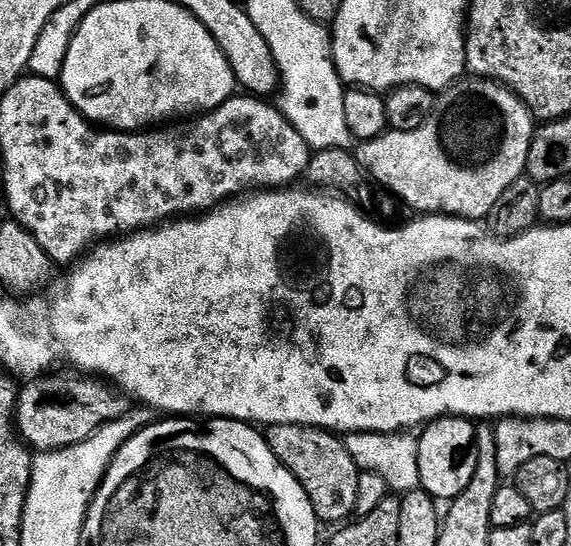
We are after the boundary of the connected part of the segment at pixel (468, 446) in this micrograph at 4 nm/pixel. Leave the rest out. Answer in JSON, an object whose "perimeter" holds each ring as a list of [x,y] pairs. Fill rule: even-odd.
{"perimeter":[[[441,417],[430,422],[418,436],[420,488],[437,501],[452,501],[469,487],[477,469],[476,426],[464,417]]]}

